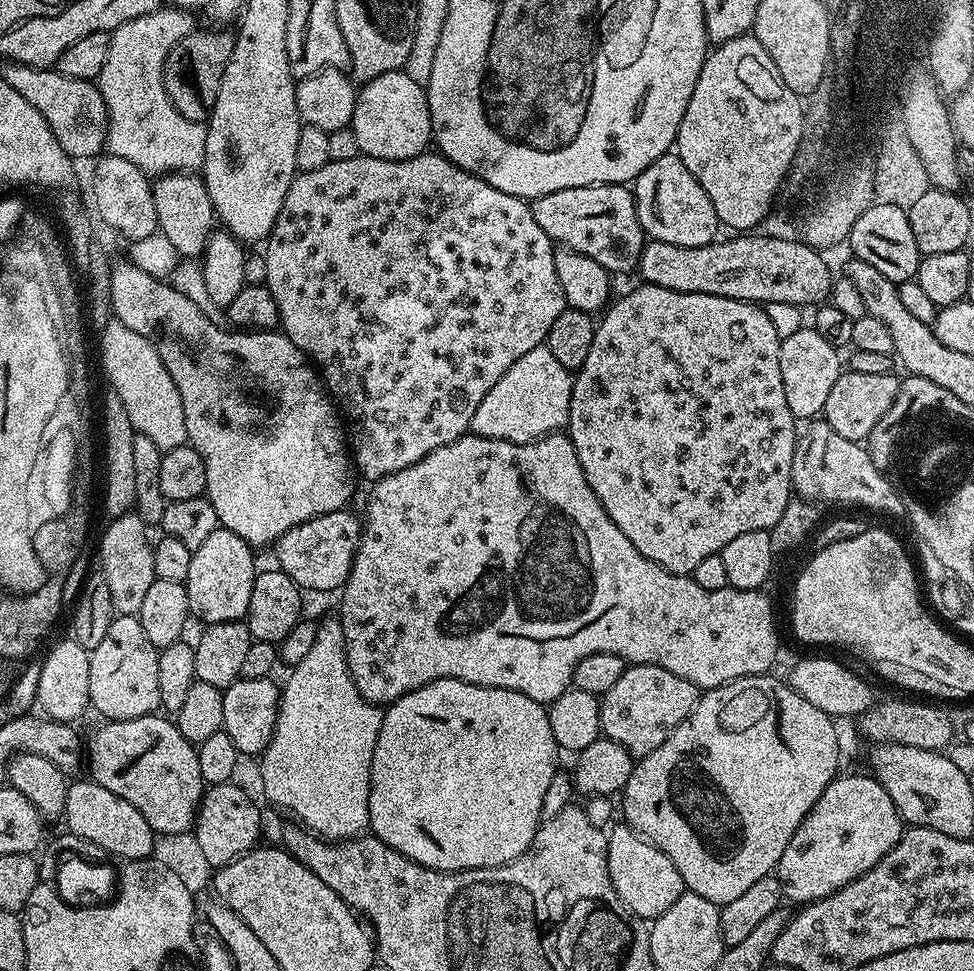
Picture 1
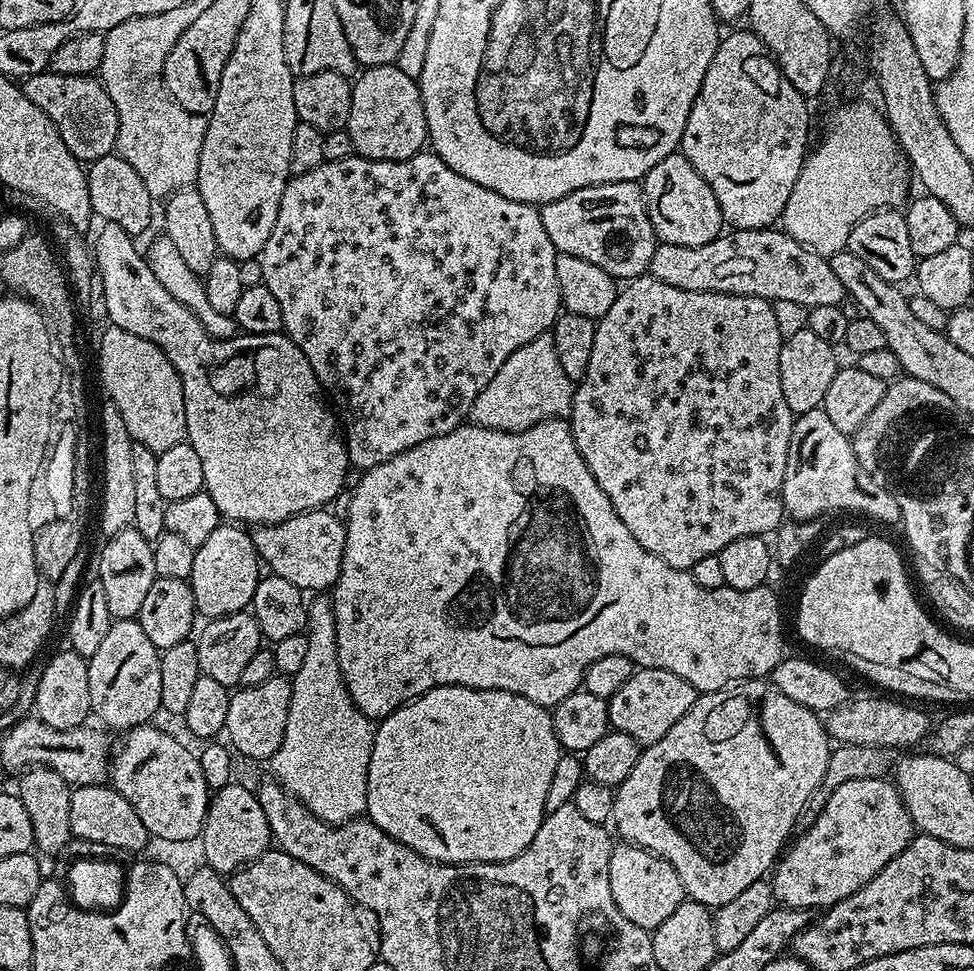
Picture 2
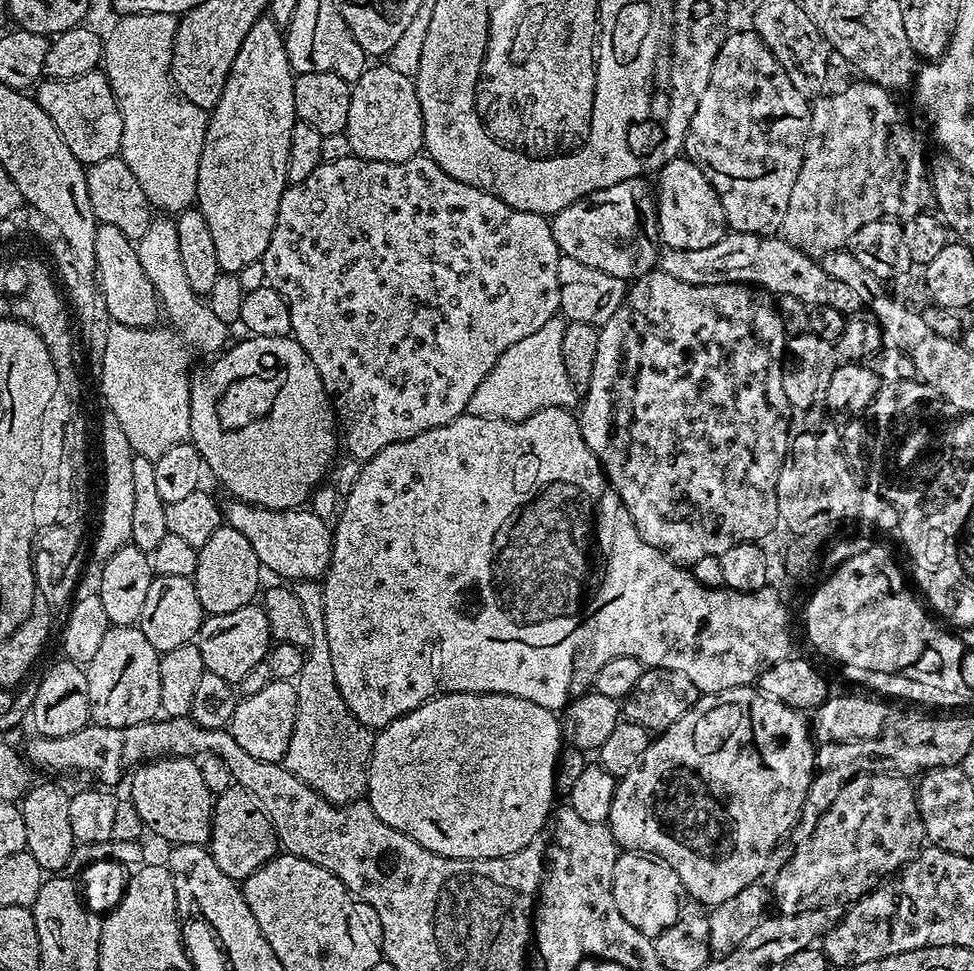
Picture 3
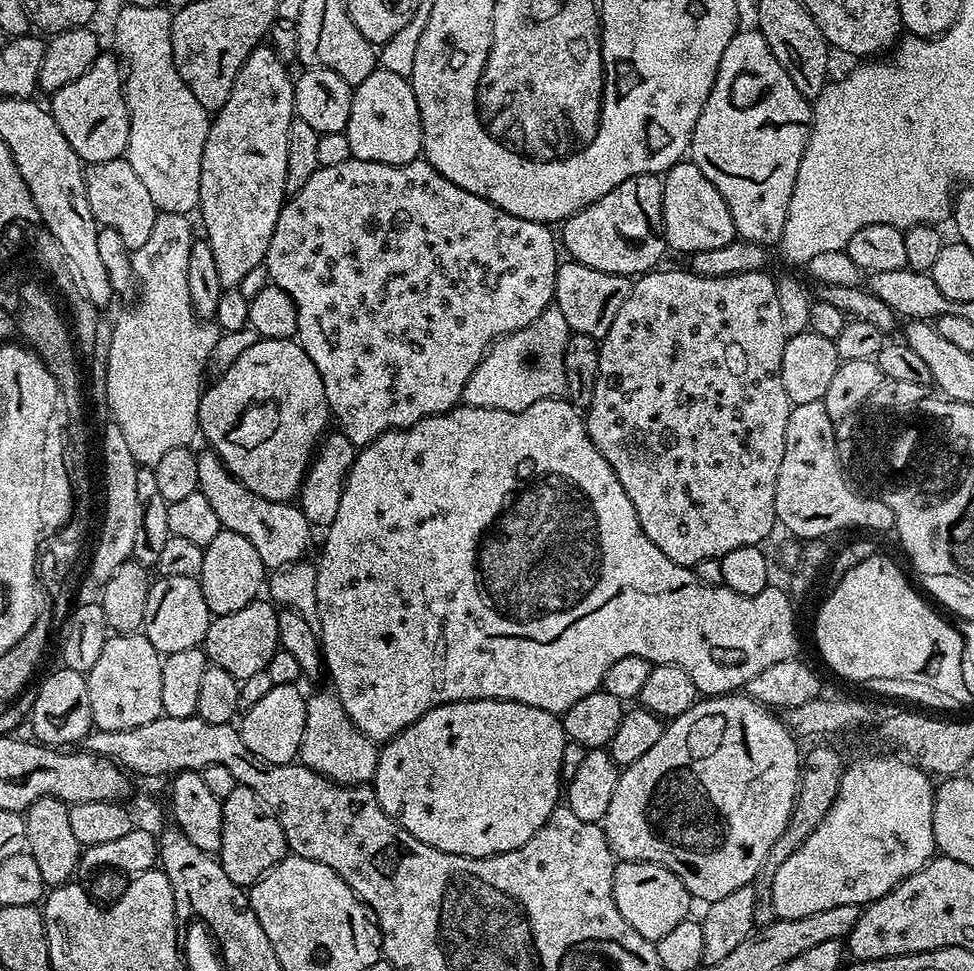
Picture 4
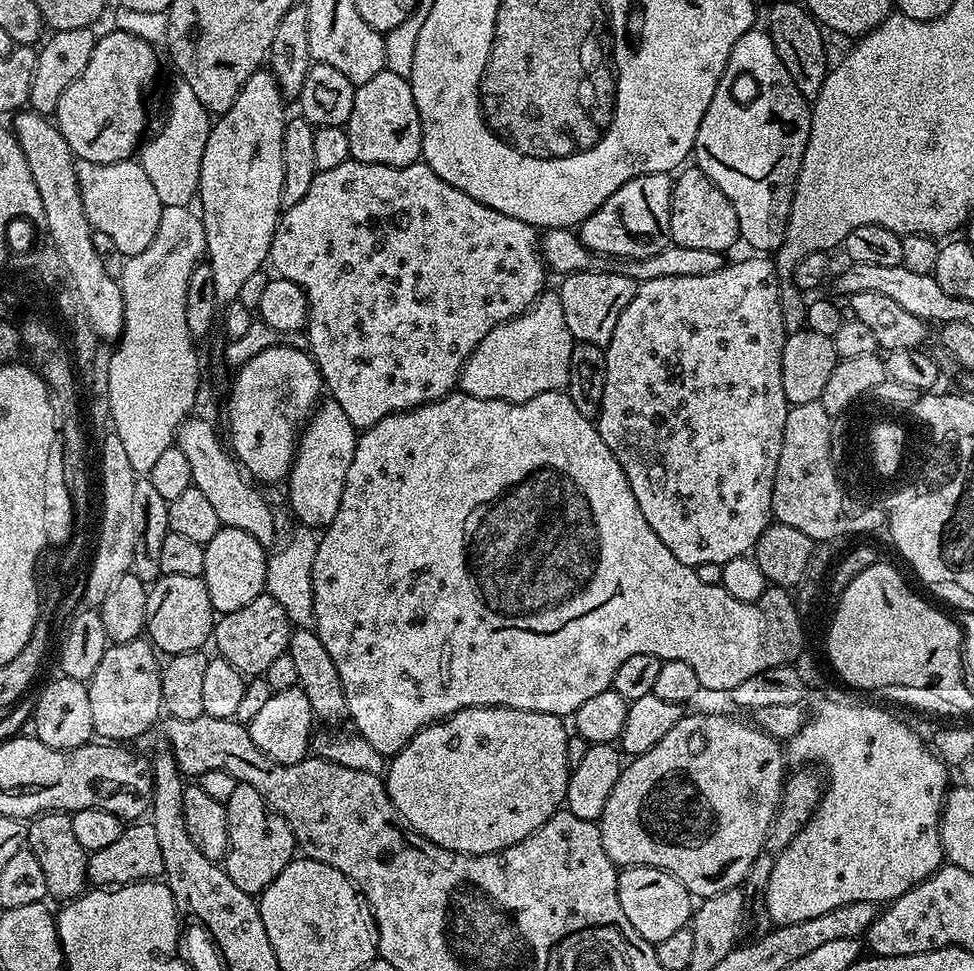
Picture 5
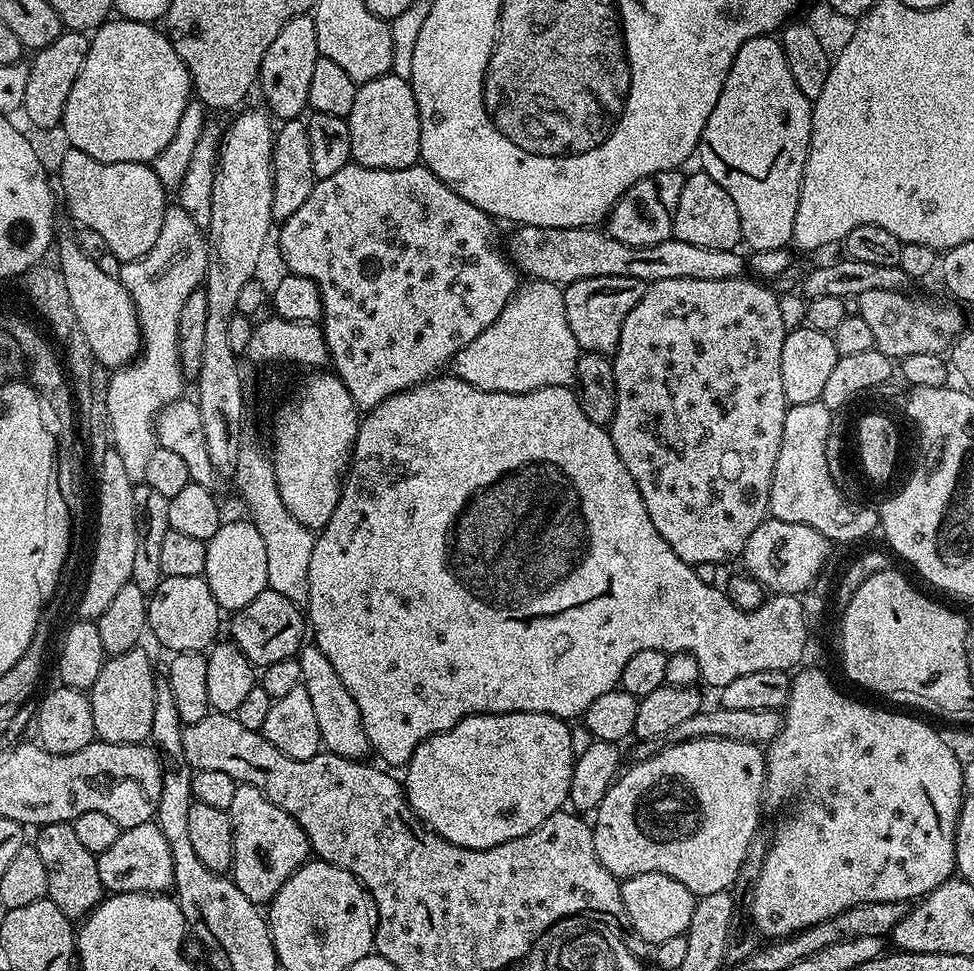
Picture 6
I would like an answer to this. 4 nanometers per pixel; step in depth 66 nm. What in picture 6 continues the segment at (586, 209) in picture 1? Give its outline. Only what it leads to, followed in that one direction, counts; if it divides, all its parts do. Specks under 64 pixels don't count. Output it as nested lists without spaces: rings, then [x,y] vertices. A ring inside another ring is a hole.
[[[671,168],[634,182],[626,194],[617,198],[616,205],[606,217],[608,235],[630,246],[654,246],[658,242],[673,239],[672,215],[678,206],[678,198],[682,198],[682,186],[686,179],[685,173],[682,173]]]

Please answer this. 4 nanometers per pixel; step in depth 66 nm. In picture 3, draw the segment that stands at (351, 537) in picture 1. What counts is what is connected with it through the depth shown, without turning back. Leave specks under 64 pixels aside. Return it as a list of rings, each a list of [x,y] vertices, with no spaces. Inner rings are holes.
[[[235,498],[229,499],[222,508],[222,520],[225,525],[234,530],[238,530],[238,534],[242,534],[242,538],[246,538],[246,542],[250,542],[250,546],[254,546],[254,554],[258,554],[261,569],[273,572],[276,576],[285,576],[288,582],[297,580],[320,580],[324,573],[328,571],[330,566],[330,558],[332,557],[332,534],[333,529],[330,527],[329,521],[318,518],[318,514],[314,514],[307,507],[299,508],[258,508],[254,504],[248,504],[244,500]]]

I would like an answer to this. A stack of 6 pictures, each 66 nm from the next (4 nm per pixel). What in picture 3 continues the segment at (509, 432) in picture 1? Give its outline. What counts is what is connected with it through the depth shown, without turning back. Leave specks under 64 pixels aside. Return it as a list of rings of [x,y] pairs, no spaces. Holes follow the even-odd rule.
[[[553,318],[539,330],[534,330],[522,342],[514,342],[498,362],[494,370],[482,378],[478,390],[470,397],[467,415],[499,420],[525,420],[543,408],[571,409],[578,400],[578,390],[566,378],[566,362],[562,362],[562,334],[565,321]]]

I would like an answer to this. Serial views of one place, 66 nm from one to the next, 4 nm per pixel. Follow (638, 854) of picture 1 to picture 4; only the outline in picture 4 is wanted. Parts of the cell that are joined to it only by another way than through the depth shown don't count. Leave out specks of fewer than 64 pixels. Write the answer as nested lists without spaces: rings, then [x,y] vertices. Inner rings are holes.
[[[622,860],[617,863],[612,883],[614,902],[618,906],[618,914],[642,934],[642,938],[658,941],[666,938],[678,922],[689,919],[688,912],[694,905],[694,897],[686,890],[686,886],[670,870],[661,864],[651,864],[641,860]]]

